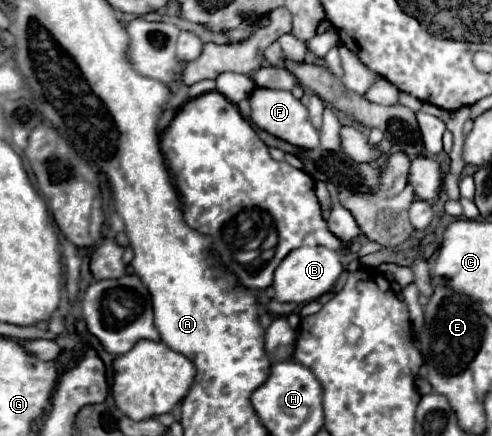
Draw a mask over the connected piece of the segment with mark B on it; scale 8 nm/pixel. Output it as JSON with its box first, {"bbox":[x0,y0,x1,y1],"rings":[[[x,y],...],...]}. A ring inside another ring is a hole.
{"bbox":[274,247,342,303],"rings":[[[298,247],[294,251],[290,251],[290,255],[284,257],[284,261],[278,265],[276,273],[274,273],[274,291],[276,291],[276,299],[282,303],[306,303],[312,299],[322,297],[324,293],[328,293],[334,283],[338,281],[342,273],[342,263],[340,263],[340,255],[338,251],[326,249],[326,247]]]}

